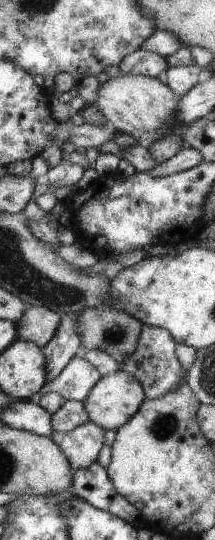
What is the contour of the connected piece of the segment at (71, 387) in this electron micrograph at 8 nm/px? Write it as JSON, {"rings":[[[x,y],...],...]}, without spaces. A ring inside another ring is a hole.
{"rings":[[[82,353],[74,356],[68,365],[62,370],[62,373],[55,380],[46,382],[41,391],[44,394],[48,392],[59,393],[65,400],[84,401],[84,398],[88,395],[88,392],[92,389],[93,385],[101,378],[99,369],[96,369],[95,365],[92,365],[89,361],[84,359]]]}

